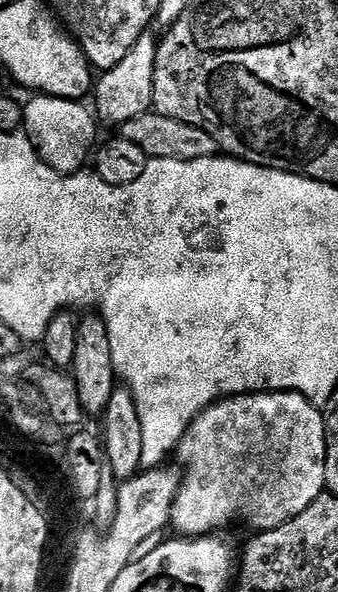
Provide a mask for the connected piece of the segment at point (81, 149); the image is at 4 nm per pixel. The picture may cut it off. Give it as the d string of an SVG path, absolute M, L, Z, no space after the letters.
M42 94L32 95L32 100L28 102L27 108L22 109L21 124L24 124L26 135L29 137L36 153L41 157L44 164L55 169L60 174L70 174L78 172L84 167L83 159L88 159L92 151L95 140L96 117L90 107L82 108L84 105L78 100L62 100L56 96L45 96Z

